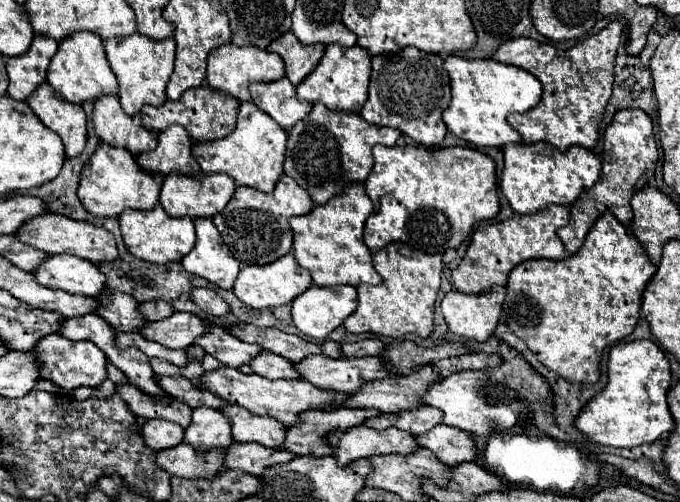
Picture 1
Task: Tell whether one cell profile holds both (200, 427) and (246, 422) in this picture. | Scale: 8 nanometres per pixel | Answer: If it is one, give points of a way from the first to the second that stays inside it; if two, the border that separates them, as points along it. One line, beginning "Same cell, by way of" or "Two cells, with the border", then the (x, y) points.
Two cells, with the border (221, 410), (221, 412), (224, 413), (224, 415), (227, 418), (229, 418), (229, 420), (232, 422), (231, 432), (233, 442)

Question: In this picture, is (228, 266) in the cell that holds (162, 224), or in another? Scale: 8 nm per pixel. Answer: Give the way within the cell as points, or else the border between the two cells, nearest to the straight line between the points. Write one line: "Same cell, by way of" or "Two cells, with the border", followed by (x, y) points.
Two cells, with the border (181, 262), (181, 260), (184, 258), (184, 255), (187, 255), (194, 248), (196, 242), (196, 232), (193, 220)

